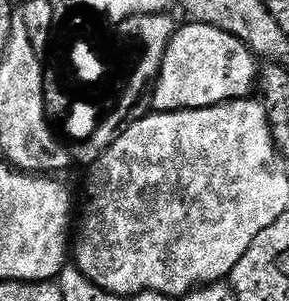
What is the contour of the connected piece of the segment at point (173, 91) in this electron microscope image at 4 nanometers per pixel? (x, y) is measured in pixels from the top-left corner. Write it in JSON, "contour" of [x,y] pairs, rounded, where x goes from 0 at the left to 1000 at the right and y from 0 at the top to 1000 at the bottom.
{"contour":[[[647,73],[637,93],[609,90],[578,143],[529,266],[519,342],[536,372],[640,372],[651,359],[734,359],[865,322],[889,279],[882,213],[886,189],[806,113],[751,86]]]}

